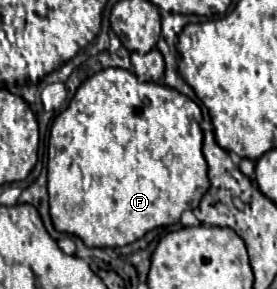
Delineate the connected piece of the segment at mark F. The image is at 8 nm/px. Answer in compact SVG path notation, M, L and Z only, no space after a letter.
M106 68L96 72L94 76L90 76L74 94L74 98L70 100L68 108L62 110L52 124L50 130L50 144L48 144L48 164L47 164L47 190L50 194L50 218L52 224L58 232L66 232L66 234L74 234L78 236L86 246L94 246L94 248L116 248L116 246L126 246L132 244L136 240L140 240L146 232L160 228L160 226L170 226L180 222L180 216L186 208L194 210L200 202L200 198L206 194L210 182L208 182L208 166L202 154L202 130L200 130L200 122L202 122L202 112L200 106L190 100L188 96L180 94L174 88L162 86L162 84L154 84L154 82L138 82L136 74L132 74L130 70L122 70L122 68Z

